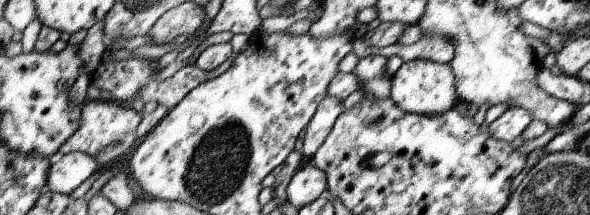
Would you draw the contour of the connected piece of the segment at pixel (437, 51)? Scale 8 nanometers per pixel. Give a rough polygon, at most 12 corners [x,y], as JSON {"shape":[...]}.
{"shape":[[420,38],[400,47],[402,62],[448,64],[454,57],[447,38]]}

